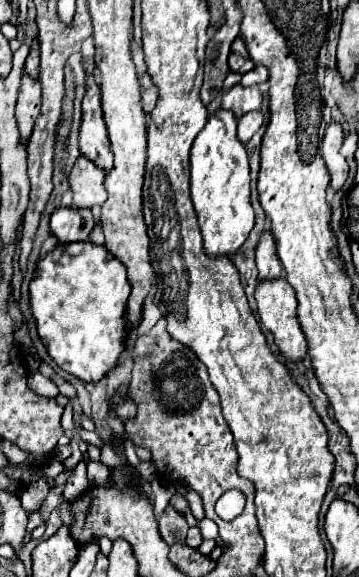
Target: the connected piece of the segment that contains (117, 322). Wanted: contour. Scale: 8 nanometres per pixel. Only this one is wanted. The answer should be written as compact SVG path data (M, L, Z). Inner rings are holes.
M55 209L51 233L61 243L37 261L37 275L29 285L31 313L43 345L63 371L85 383L101 381L117 365L125 349L127 299L131 289L125 265L101 245L83 241L91 229L93 215L89 209Z

